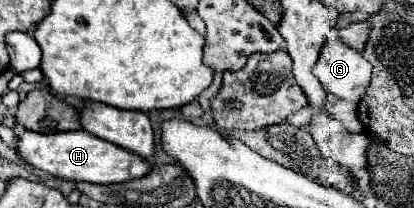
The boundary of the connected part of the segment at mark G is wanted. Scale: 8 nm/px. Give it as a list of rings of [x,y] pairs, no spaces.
[[[338,38],[326,40],[312,74],[320,80],[326,92],[340,100],[360,102],[370,84],[372,66],[360,52],[344,46]]]

